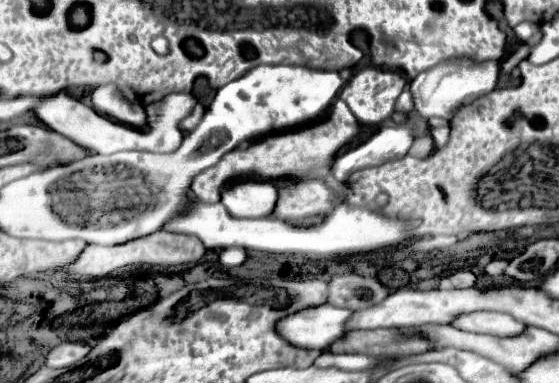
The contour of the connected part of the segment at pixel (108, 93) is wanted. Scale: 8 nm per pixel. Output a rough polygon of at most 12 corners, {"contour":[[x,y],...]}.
{"contour":[[114,83],[92,93],[94,111],[144,127],[144,109],[128,103]]}

